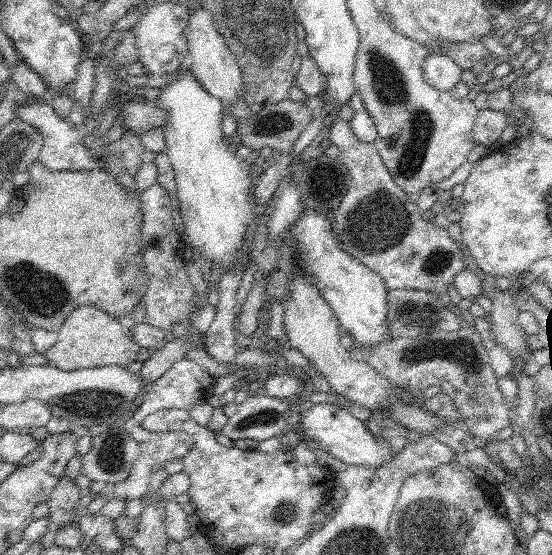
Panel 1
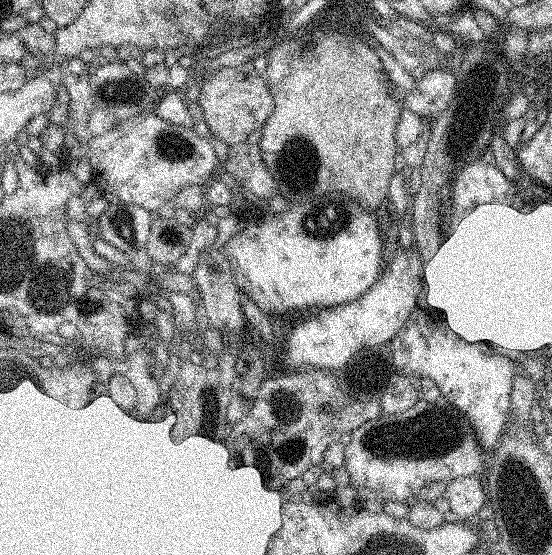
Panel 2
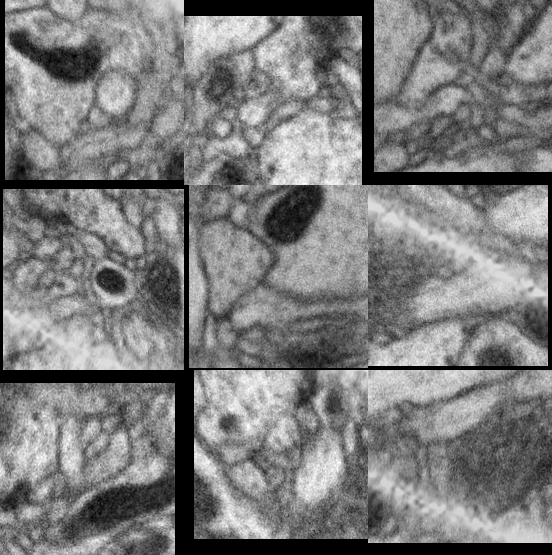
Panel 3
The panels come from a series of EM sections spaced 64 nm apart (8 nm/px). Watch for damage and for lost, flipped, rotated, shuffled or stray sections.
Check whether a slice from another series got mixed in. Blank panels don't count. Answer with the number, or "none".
none

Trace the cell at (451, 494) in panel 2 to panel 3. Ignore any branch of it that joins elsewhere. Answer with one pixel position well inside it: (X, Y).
(116, 93)

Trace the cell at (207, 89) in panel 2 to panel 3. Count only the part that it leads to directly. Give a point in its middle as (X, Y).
(235, 261)

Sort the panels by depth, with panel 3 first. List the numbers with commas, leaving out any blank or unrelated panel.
3, 1, 2

